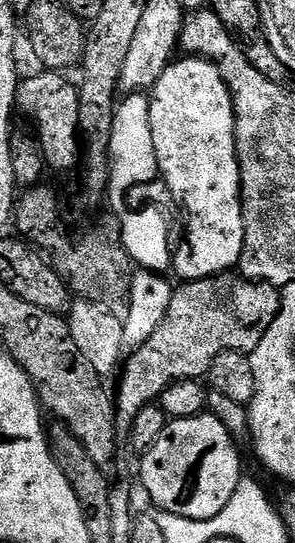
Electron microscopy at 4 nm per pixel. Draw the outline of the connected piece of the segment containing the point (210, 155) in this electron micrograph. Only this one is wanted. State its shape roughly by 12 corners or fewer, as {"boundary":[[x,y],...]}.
{"boundary":[[179,56],[149,92],[161,182],[187,213],[183,282],[245,244],[235,109]]}

